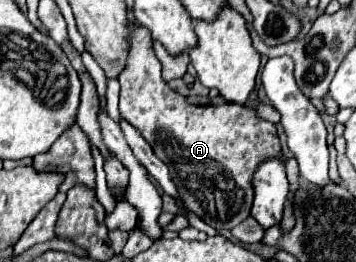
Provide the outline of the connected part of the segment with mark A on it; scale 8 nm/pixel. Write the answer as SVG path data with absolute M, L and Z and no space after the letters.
M129 22L127 28L129 28L127 64L119 74L121 116L143 134L143 138L155 150L157 158L167 162L171 180L175 182L185 206L191 212L195 212L199 218L203 218L209 226L217 230L231 230L251 214L251 202L253 202L251 174L255 170L255 164L267 156L281 156L281 146L275 126L271 122L257 118L253 108L241 104L231 104L231 102L225 102L221 106L187 104L185 98L173 92L167 86L167 82L161 78L161 62L157 60L151 48L151 30L135 22Z

